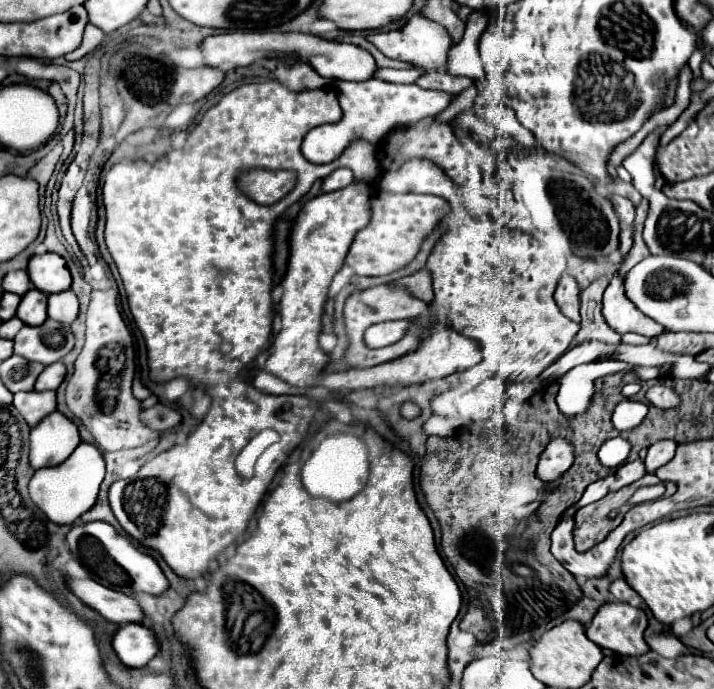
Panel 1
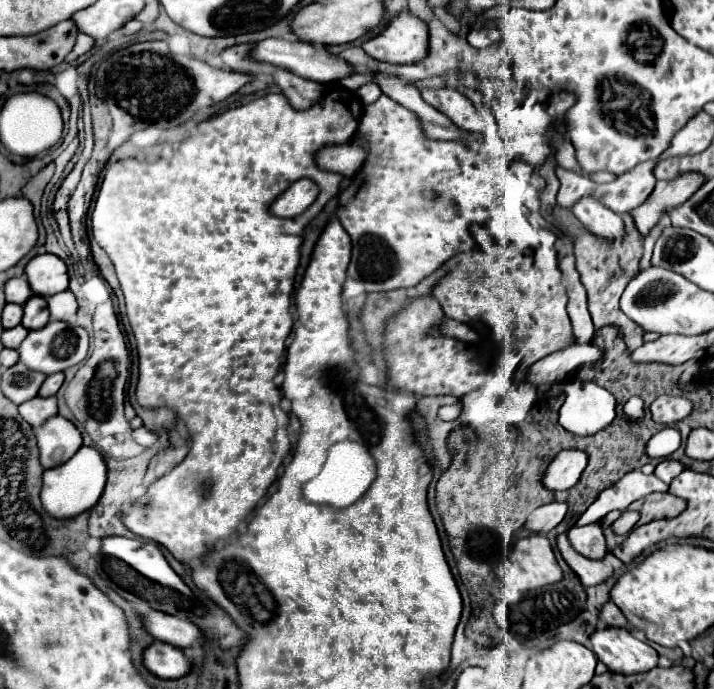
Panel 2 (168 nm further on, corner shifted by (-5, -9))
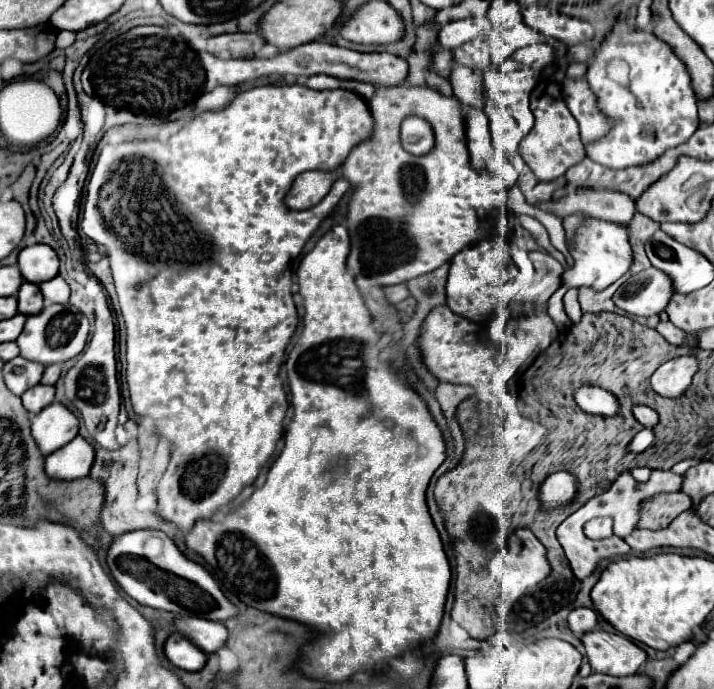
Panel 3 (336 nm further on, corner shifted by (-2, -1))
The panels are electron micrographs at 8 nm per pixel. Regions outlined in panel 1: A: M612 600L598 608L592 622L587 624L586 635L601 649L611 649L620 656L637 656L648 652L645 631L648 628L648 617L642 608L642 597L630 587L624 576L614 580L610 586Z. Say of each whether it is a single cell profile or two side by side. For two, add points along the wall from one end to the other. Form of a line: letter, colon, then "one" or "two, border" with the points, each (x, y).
A: two, border (612, 600), (618, 599), (641, 608)

